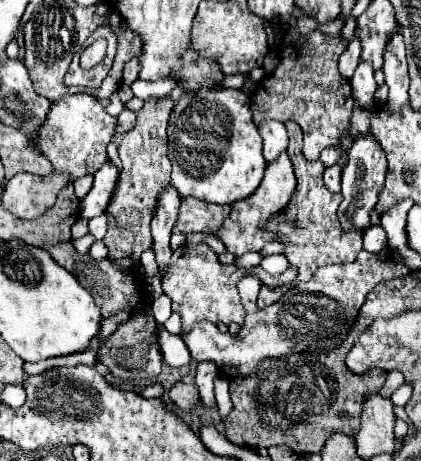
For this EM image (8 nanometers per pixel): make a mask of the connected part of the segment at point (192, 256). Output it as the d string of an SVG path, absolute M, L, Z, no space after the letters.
M185 243L179 249L175 249L171 255L171 263L167 265L167 273L163 275L163 293L171 297L173 311L181 313L183 331L191 329L201 319L207 319L211 323L225 323L225 325L235 321L243 325L245 309L239 303L239 293L235 285L245 275L269 277L261 267L251 267L245 271L235 265L221 265L217 253L205 243L197 243L197 245Z

